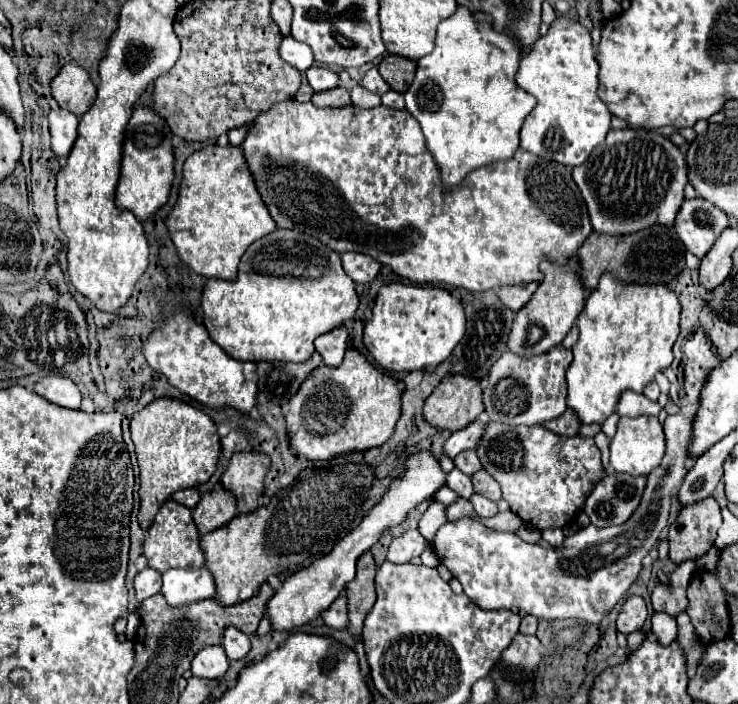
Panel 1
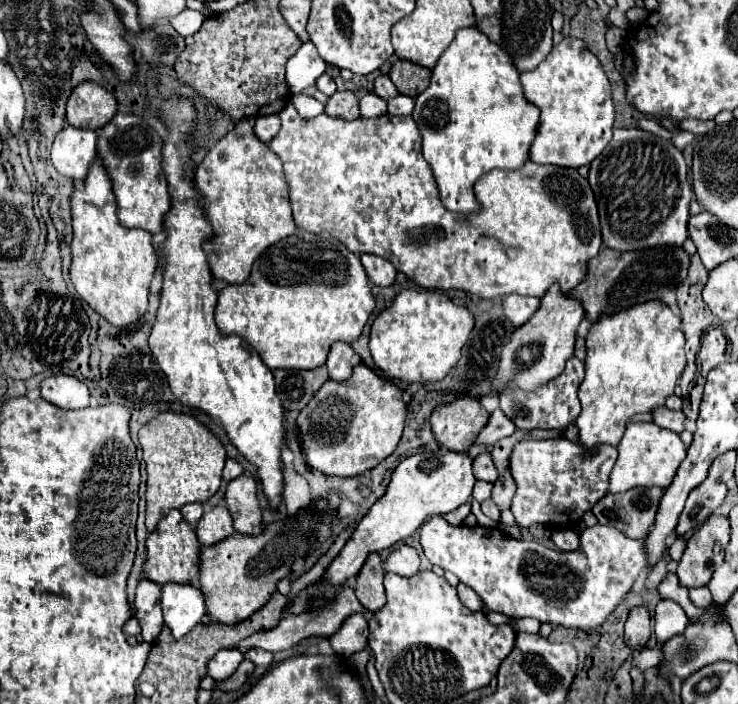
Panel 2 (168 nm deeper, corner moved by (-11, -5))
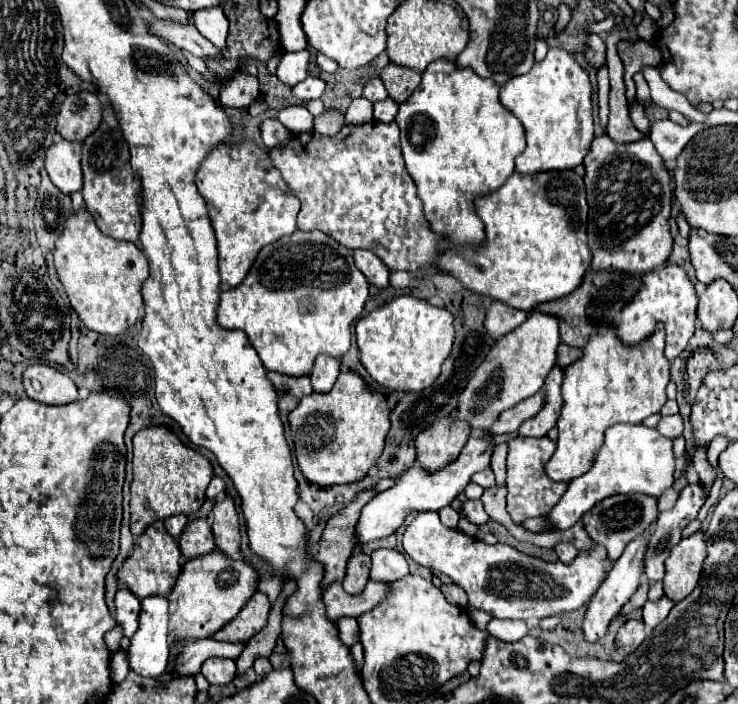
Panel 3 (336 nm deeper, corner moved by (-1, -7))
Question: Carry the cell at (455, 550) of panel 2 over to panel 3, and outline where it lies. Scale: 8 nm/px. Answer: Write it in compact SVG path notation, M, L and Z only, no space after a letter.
M423 511L407 525L403 549L413 561L447 573L453 583L463 587L469 607L499 619L531 621L575 611L591 599L607 575L607 555L603 547L595 547L589 553L581 551L573 563L547 563L523 555L505 543L487 545L467 537L459 529L449 529L439 521L435 511Z

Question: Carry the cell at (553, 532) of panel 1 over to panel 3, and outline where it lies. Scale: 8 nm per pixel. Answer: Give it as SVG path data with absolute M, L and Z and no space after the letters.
M559 543L557 547L555 547L555 553L559 555L559 561L563 561L563 563L571 563L575 557L577 557L577 547L573 545L573 543Z

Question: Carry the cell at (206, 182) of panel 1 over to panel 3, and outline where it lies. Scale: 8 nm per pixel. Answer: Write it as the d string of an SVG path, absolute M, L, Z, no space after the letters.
M253 141L221 145L201 163L197 189L205 197L219 245L221 283L235 287L251 269L257 253L297 229L299 199L289 191L279 169L271 163L265 149Z

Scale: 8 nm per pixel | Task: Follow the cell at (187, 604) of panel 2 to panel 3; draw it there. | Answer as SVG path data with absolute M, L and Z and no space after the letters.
M145 597L141 599L139 629L135 631L129 649L125 651L129 669L143 677L159 677L169 663L167 645L167 599Z

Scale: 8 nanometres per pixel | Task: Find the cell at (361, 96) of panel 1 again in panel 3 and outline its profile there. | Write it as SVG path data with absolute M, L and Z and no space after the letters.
M365 97L353 99L351 105L345 111L345 121L351 125L361 125L373 119L373 103L367 101Z

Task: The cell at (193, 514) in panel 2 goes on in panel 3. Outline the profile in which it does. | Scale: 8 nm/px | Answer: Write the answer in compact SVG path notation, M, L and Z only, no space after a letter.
M175 515L175 517L169 517L165 521L165 529L167 529L167 533L171 533L177 539L181 535L185 523L187 523L187 517L185 515Z

